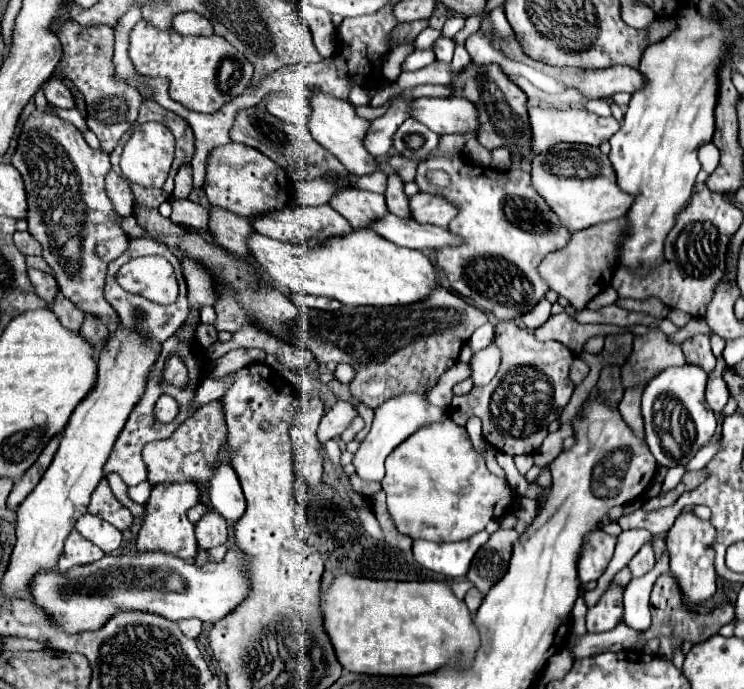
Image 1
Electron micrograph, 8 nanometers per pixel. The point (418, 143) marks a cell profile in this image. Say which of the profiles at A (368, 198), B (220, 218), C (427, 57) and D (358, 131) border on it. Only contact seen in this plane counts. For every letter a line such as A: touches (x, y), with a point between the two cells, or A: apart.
A: apart
B: apart
C: apart
D: apart

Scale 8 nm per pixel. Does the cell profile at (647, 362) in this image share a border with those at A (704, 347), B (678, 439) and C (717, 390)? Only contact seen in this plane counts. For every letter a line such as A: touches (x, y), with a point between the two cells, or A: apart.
A: touches (683, 353)
B: touches (663, 369)
C: apart

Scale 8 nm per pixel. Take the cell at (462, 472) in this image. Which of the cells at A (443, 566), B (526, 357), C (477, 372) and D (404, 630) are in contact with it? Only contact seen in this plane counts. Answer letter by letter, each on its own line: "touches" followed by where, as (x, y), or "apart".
A: touches (448, 542)
B: touches (454, 422)
C: apart
D: apart

